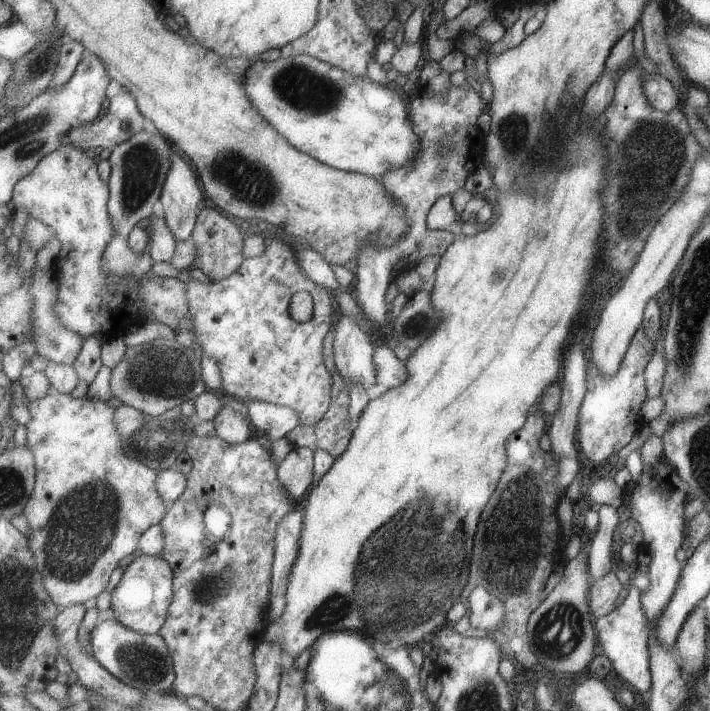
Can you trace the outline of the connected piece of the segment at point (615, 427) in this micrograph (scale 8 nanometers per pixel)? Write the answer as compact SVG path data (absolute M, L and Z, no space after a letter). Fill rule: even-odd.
M640 326L627 348L621 367L613 377L602 376L588 359L587 389L579 410L578 434L583 450L592 462L615 460L630 442L631 436L644 424L641 408L648 399L644 371L652 355L653 342L647 337L645 328Z

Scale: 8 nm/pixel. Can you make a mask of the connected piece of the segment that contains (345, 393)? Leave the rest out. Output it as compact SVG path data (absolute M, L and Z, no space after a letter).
M335 330L330 331L325 342L325 357L328 366L330 367L334 381L333 388L333 403L330 410L326 413L325 419L316 426L305 426L299 424L296 430L293 430L288 438L294 444L294 447L310 447L315 451L320 448L326 450L332 454L336 459L339 459L351 445L351 440L356 427L351 424L351 396L350 389L348 388L345 376L342 376L340 372L337 356L335 351L335 340L337 339L337 332Z

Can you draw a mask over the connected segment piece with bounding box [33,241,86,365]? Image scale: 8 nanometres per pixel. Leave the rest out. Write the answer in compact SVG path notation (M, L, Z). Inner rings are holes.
M58 241L45 244L42 247L42 250L38 252L37 255L37 268L35 270L36 278L33 286L33 295L35 296L35 314L33 316L33 323L35 324L35 331L37 334L34 336L34 342L38 345L38 350L40 355L47 356L57 363L64 363L67 365L75 365L77 363L78 357L81 355L82 349L85 347L85 338L70 330L66 325L63 324L61 318L58 318L58 315L55 313L55 306L58 302L59 297L59 278L58 271L56 268L57 262L59 262L59 254L61 251L61 244Z

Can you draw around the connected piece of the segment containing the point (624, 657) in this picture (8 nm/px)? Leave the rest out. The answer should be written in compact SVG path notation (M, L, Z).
M629 586L629 593L624 603L607 615L594 619L598 644L605 650L605 656L614 664L616 672L626 680L624 684L634 686L640 692L651 688L651 670L649 663L649 628L648 619L641 605L641 591L638 587Z

